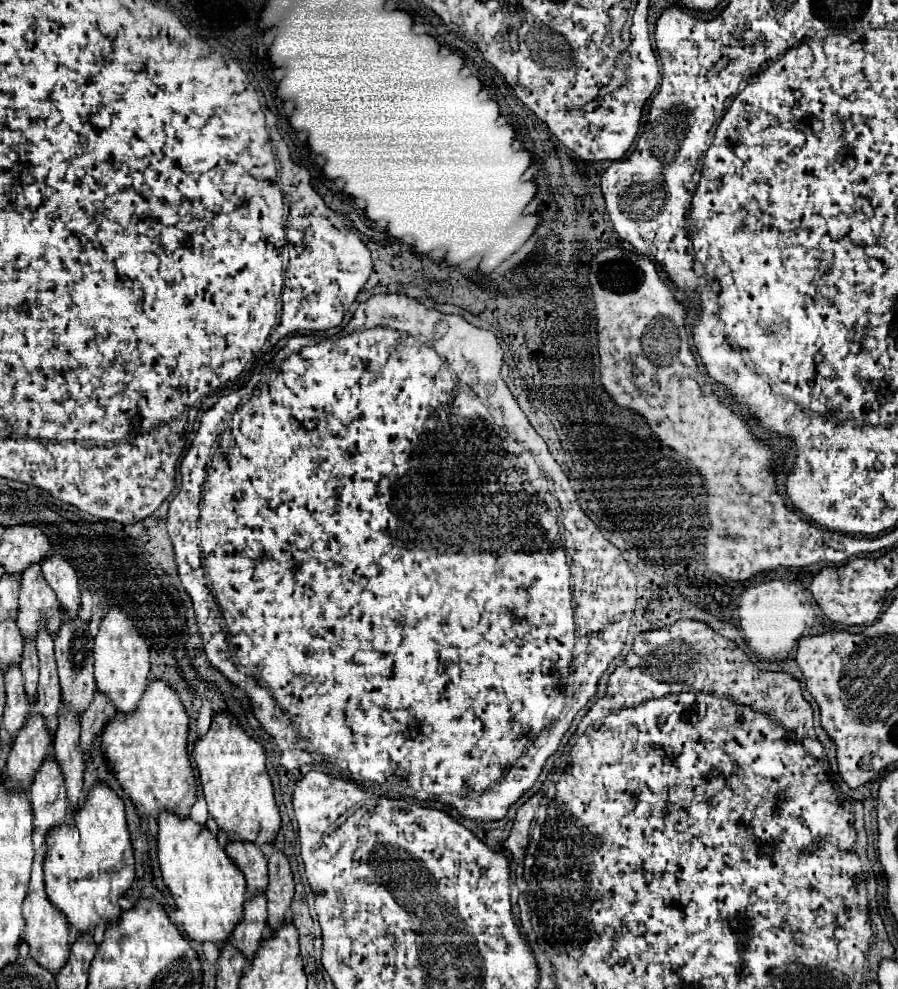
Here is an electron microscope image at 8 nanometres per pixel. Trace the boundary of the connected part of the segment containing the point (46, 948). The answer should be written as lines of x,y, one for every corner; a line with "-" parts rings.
35,890
35,892
27,894
27,898
23,902
23,916
27,922
25,938
29,944
29,954
41,966
49,968
51,972
57,972
57,968
61,968
61,964
69,958
69,944
71,944
69,920
65,920
65,914
53,906
53,902
45,894
45,890

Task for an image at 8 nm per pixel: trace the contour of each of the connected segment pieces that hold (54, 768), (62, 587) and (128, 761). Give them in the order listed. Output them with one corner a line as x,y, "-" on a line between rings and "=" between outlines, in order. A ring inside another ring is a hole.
47,756
35,772
35,778
29,786
29,800
33,806
35,828
45,836
57,820
65,820
65,812
69,810
67,804
67,790
59,762
55,756
=
53,552
53,556
45,556
45,560
41,560
41,570
43,570
45,582
57,594
61,608
65,608
71,616
75,616
81,600
79,600
77,574
73,566
59,552
=
151,680
139,700
139,706
135,712
117,712
103,728
101,732
101,750
113,768
119,784
123,786
125,794
133,800
133,804
139,808
139,814
151,814
157,818
161,810
171,810
185,818
197,798
197,784
193,776
193,768
187,756
187,728
189,728
189,716
185,712
185,706
179,698
179,694
163,680

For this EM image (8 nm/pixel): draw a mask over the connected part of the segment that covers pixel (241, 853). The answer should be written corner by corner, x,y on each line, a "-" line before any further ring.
229,840
225,852
235,860
247,880
247,894
259,894
267,888
267,858
259,846
247,840

